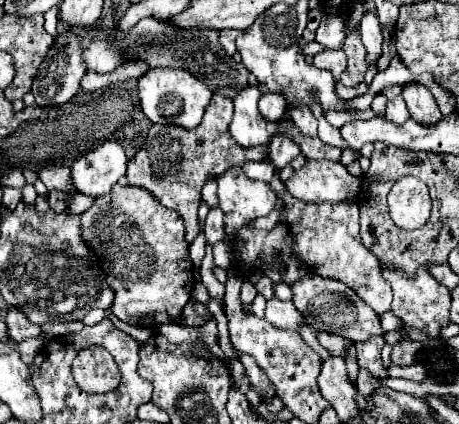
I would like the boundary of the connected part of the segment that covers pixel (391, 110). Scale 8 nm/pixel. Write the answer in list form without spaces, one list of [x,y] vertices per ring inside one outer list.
[[[398,96],[398,98],[392,98],[388,100],[388,106],[386,106],[386,114],[384,114],[390,122],[394,124],[404,124],[406,120],[410,120],[410,112],[406,110],[406,104],[404,104],[404,98]]]

